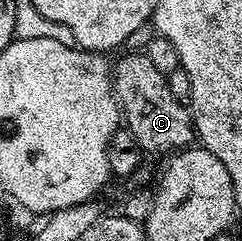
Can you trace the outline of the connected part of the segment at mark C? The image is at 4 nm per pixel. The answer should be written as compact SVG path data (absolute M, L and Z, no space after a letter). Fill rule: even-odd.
M143 51L126 52L121 62L112 66L113 91L121 107L124 124L135 135L139 147L146 154L172 155L194 144L195 130L190 110L175 95L171 95L169 78L151 64Z

